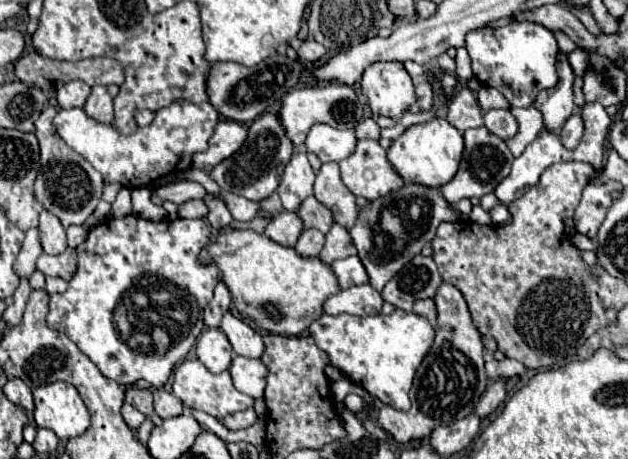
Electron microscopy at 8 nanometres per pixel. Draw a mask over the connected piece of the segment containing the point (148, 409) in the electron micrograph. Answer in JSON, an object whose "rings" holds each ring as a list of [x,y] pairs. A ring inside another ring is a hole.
{"rings":[[[130,386],[126,390],[126,402],[132,404],[134,408],[138,408],[142,414],[146,414],[154,424],[156,422],[162,422],[160,416],[154,412],[154,406],[152,406],[152,392],[150,390],[140,390],[136,386]]]}

